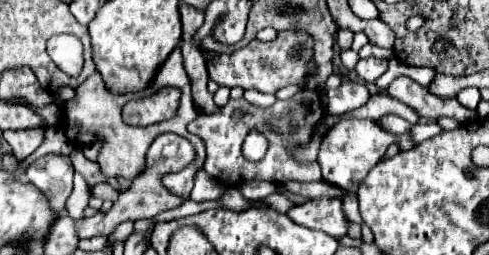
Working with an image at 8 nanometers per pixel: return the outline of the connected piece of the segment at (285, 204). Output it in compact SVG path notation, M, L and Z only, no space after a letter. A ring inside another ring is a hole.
M271 193L269 197L265 197L265 199L257 199L257 201L269 205L269 207L273 207L273 209L277 209L279 213L287 213L287 211L293 207L293 203L291 203L285 195L281 195L281 193Z

